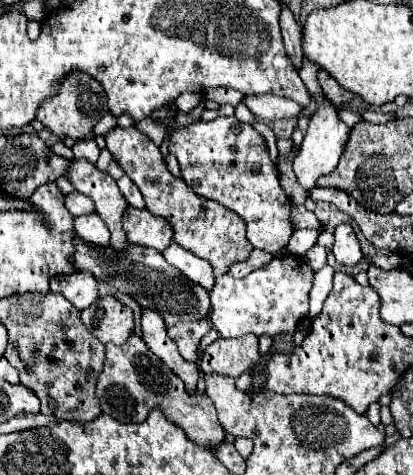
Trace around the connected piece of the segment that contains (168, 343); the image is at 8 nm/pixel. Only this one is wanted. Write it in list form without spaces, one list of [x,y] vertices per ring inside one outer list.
[[[147,308],[141,310],[141,332],[147,348],[155,356],[159,356],[175,374],[179,374],[179,378],[183,378],[187,390],[195,390],[199,380],[199,368],[197,364],[187,362],[179,354],[177,344],[167,334],[167,326],[163,318],[155,310],[147,310]]]

